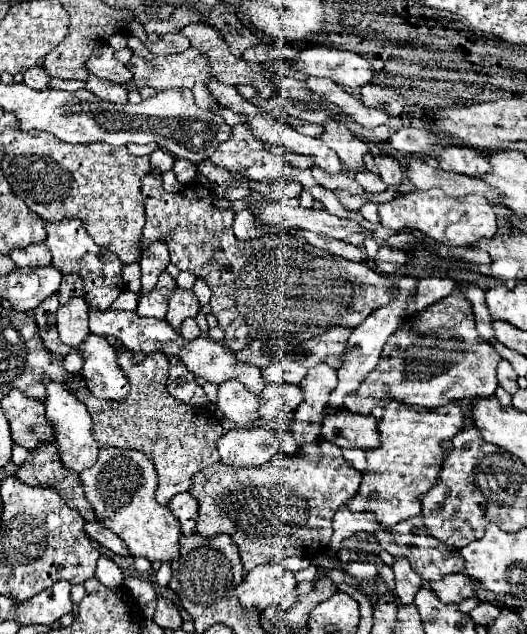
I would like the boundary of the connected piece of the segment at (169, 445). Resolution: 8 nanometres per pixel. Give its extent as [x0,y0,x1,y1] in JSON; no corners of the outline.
[75,347,225,505]

